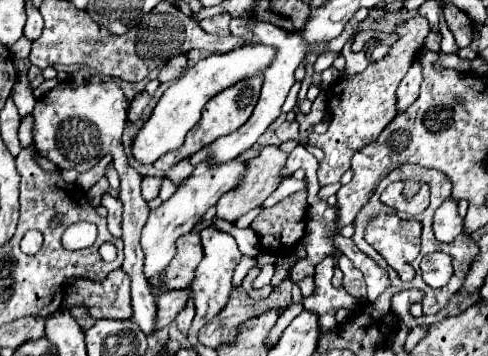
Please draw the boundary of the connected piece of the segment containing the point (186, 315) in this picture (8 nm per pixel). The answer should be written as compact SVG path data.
M189 300L187 306L185 306L185 308L179 312L179 316L175 318L175 322L177 322L177 326L179 326L179 330L181 330L183 334L187 334L187 330L191 328L193 316L195 316L195 306L193 306L193 300Z

